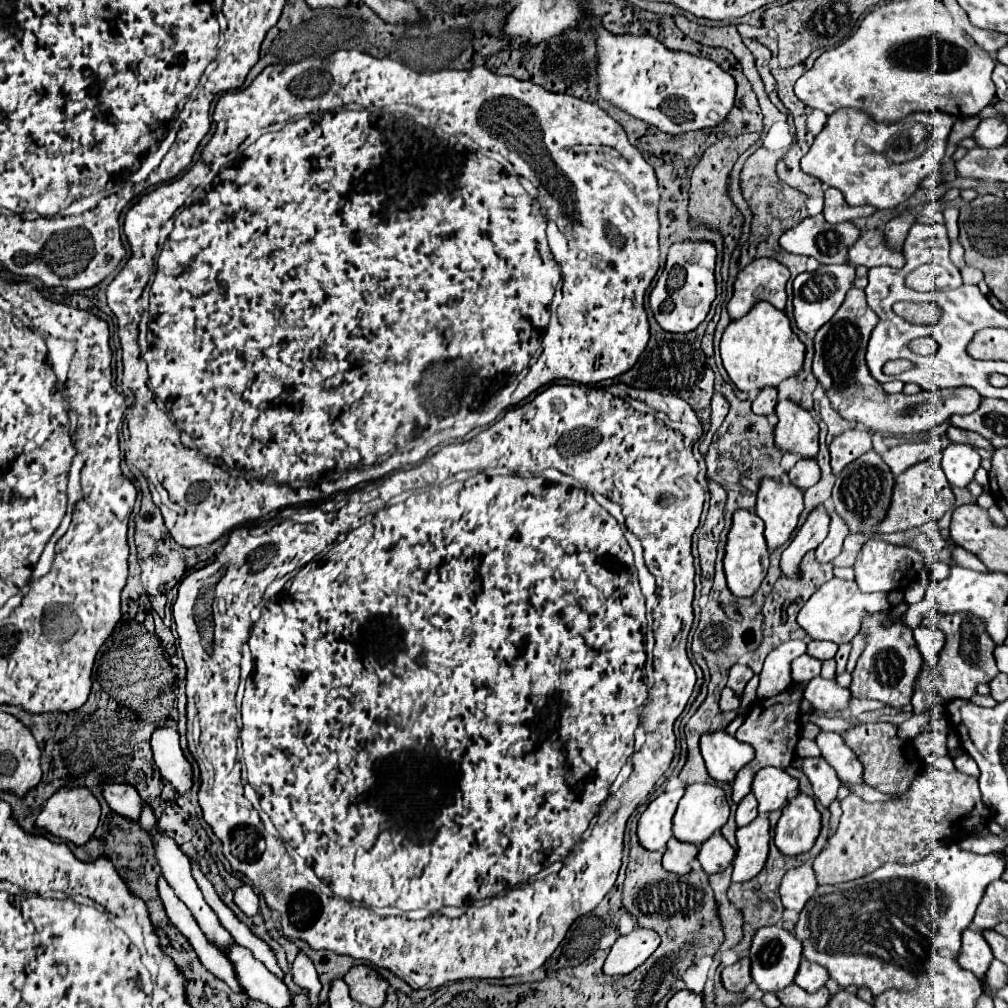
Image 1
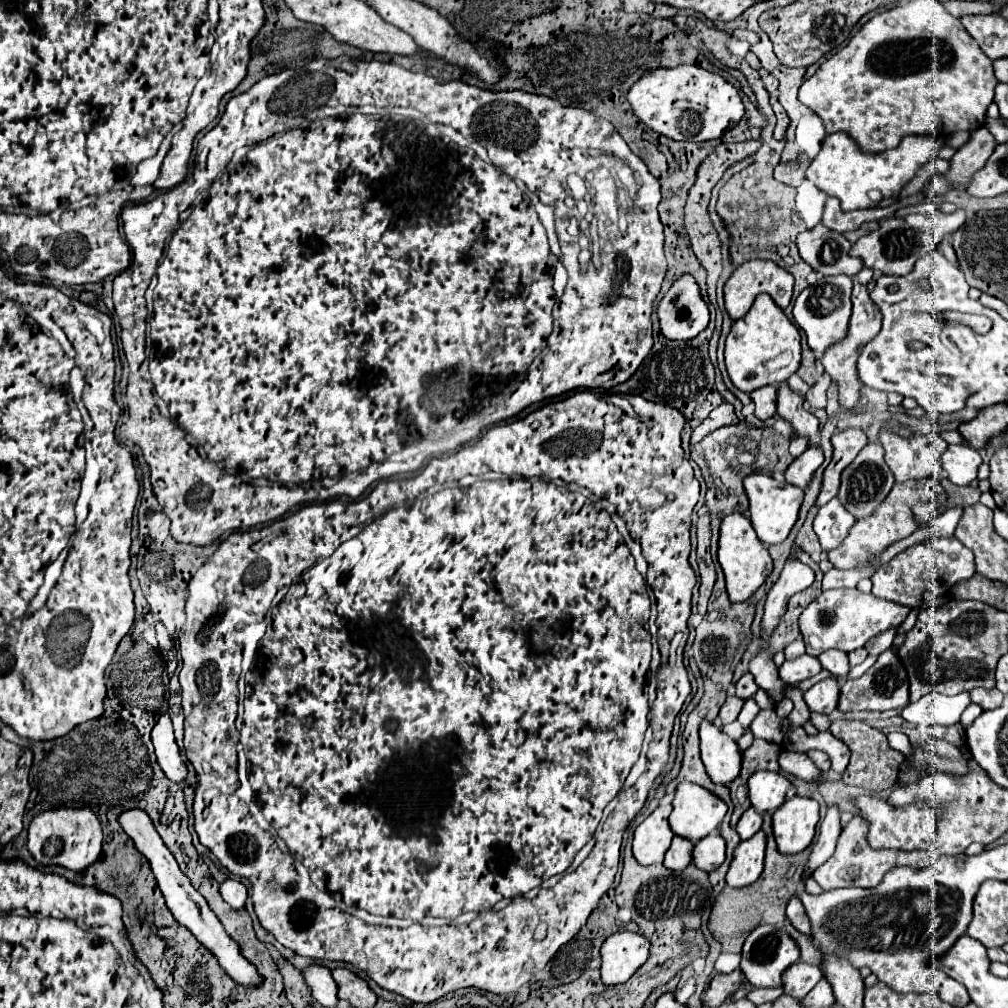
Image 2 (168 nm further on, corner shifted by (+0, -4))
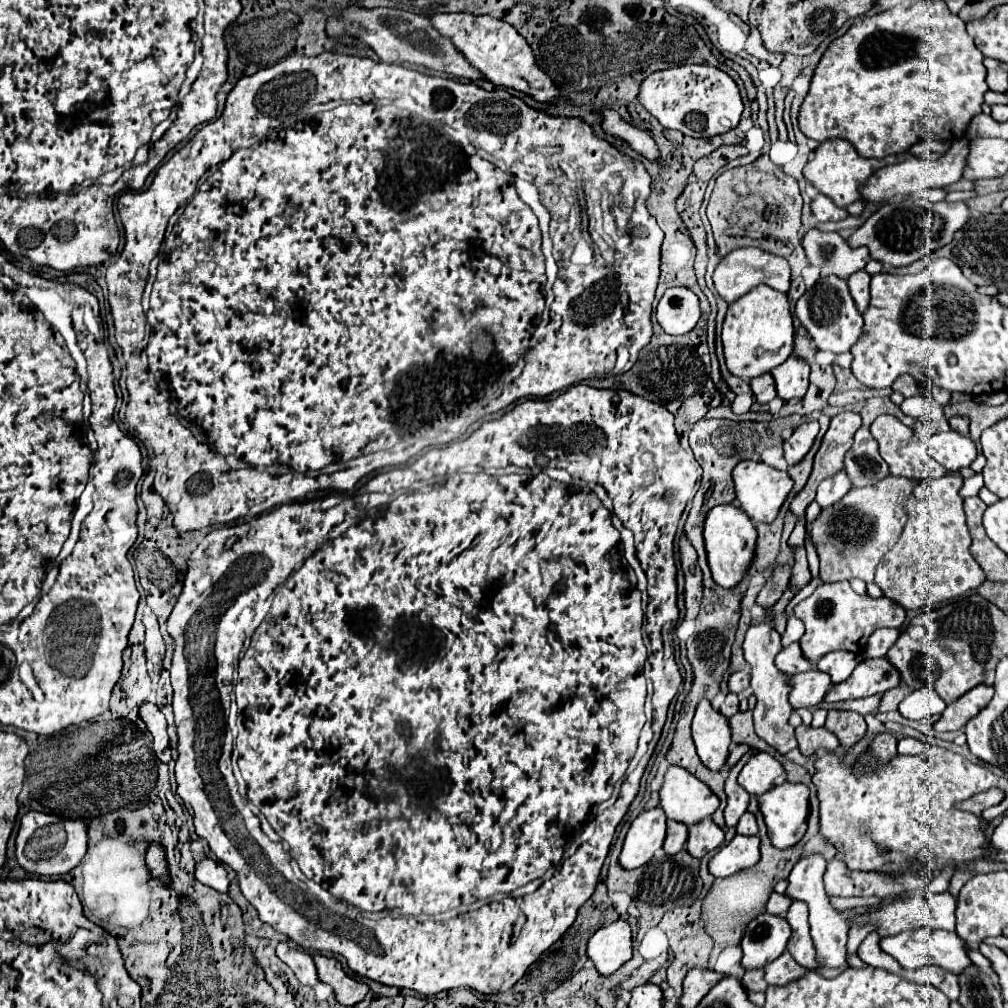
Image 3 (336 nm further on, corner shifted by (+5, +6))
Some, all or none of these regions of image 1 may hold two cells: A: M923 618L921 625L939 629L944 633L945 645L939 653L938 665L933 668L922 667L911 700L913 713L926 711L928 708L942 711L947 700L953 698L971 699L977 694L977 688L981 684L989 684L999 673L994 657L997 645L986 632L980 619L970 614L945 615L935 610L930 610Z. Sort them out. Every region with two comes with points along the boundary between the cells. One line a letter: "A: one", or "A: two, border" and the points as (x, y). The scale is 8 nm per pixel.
A: one

